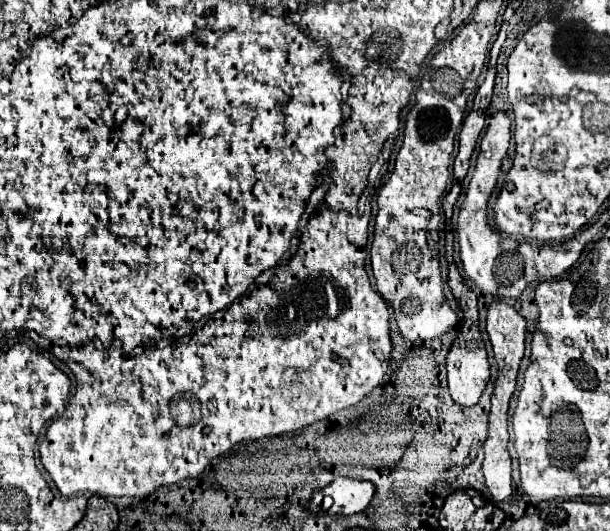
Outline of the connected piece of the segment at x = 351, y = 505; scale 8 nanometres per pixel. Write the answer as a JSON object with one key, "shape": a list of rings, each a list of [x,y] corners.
{"shape":[[[339,477],[335,481],[331,481],[329,485],[325,485],[323,489],[313,491],[309,511],[315,513],[315,503],[319,503],[319,497],[329,495],[329,497],[333,497],[333,505],[329,511],[331,515],[361,513],[369,505],[373,493],[375,493],[375,487],[369,481]]]}

